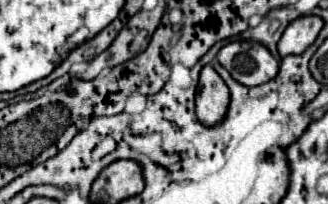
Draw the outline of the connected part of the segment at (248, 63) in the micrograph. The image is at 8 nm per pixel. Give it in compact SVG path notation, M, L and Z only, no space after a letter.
M254 40L230 42L216 58L232 74L232 78L244 86L258 86L272 80L280 66L268 48Z

